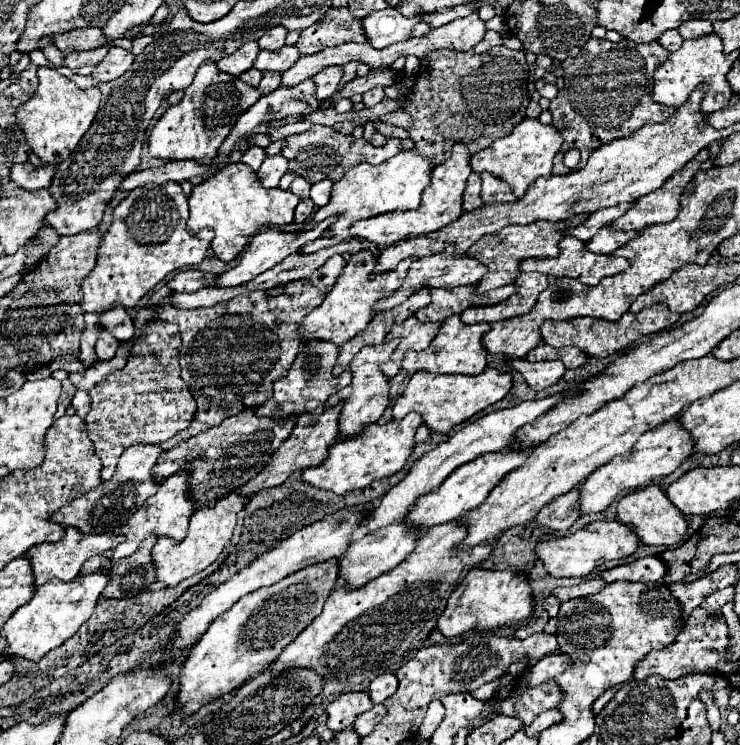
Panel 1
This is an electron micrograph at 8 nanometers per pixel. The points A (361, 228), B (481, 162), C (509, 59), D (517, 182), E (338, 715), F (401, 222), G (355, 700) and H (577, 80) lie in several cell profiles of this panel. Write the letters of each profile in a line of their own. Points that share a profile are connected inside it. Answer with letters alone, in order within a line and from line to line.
A F
B D
C
E G
H

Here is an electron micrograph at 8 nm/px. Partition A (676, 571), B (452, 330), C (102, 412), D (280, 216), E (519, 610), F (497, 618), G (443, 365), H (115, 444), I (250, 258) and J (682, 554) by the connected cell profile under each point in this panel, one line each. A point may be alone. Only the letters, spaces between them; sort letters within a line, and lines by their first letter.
A J
B G
C H
D
E F
I

